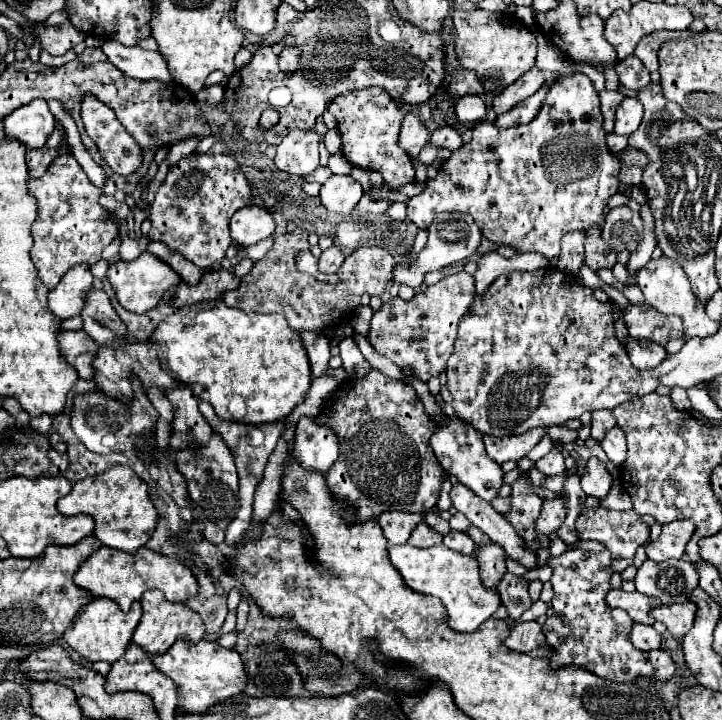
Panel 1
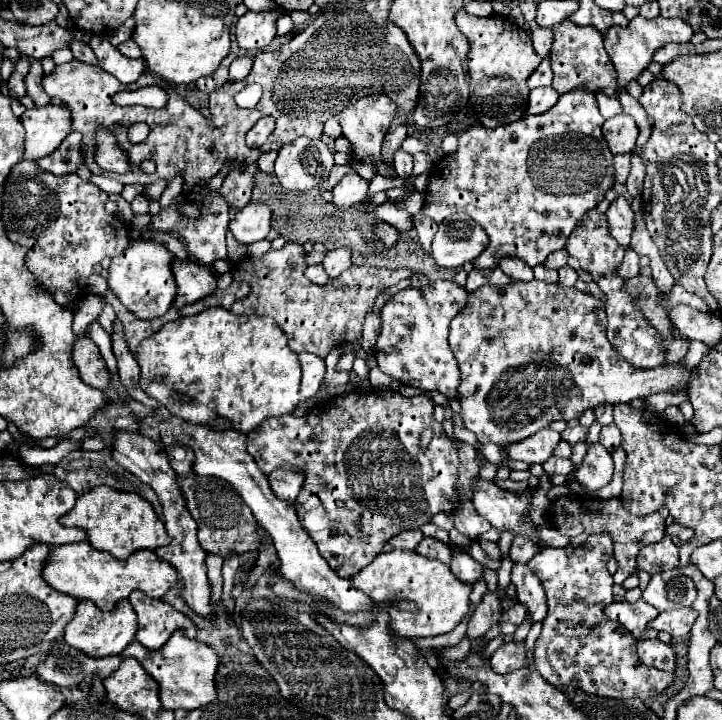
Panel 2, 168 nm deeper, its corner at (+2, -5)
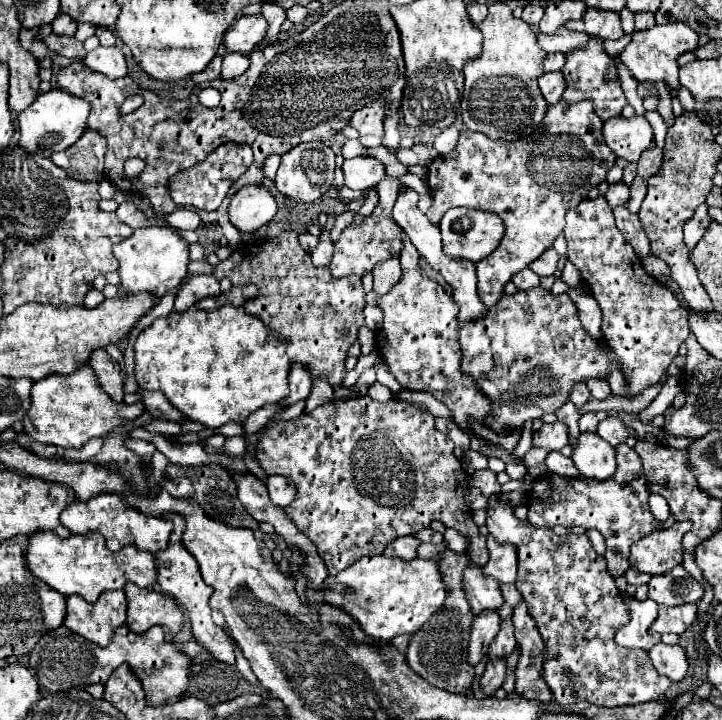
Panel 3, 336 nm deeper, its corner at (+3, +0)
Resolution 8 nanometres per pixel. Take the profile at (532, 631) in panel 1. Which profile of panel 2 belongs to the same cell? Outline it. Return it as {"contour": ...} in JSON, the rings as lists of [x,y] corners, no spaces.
{"contour":[[[508,640],[506,644],[502,644],[490,658],[490,666],[494,672],[498,674],[506,674],[512,672],[516,668],[524,668],[526,666],[526,648],[524,644],[514,644],[512,640]]]}

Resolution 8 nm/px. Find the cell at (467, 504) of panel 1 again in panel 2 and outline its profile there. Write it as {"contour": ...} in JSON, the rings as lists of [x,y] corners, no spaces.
{"contour":[[[516,564],[512,568],[512,582],[518,588],[516,598],[520,604],[528,608],[528,616],[532,624],[542,622],[546,616],[546,596],[544,596],[540,578],[534,572],[530,572],[526,564]]]}

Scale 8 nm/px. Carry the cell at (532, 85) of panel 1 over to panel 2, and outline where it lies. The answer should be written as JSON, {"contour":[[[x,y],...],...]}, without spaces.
{"contour":[[[544,58],[540,66],[534,70],[534,74],[528,78],[528,86],[538,88],[538,86],[550,86],[550,84],[552,84],[552,68],[550,68],[550,60]]]}

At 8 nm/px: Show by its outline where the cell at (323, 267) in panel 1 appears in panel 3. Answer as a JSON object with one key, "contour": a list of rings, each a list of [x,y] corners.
{"contour":[[[369,215],[363,225],[349,224],[349,227],[341,233],[339,241],[335,243],[335,255],[329,265],[331,275],[335,277],[347,277],[347,275],[363,275],[365,271],[371,271],[379,261],[391,257],[393,253],[401,251],[401,227],[393,219],[379,219]]]}

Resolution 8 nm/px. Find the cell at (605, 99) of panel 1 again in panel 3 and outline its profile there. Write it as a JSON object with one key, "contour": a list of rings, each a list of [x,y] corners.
{"contour":[[[667,23],[667,25],[655,25],[645,31],[635,31],[631,35],[629,45],[621,53],[621,61],[627,69],[631,69],[635,79],[649,79],[649,81],[663,81],[677,91],[677,57],[685,51],[693,51],[697,47],[697,33],[691,31],[685,23]]]}

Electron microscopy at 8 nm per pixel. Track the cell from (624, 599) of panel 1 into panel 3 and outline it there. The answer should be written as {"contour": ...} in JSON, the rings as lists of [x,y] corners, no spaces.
{"contour":[[[623,595],[623,603],[627,605],[627,611],[629,611],[629,623],[619,627],[619,631],[615,633],[615,641],[623,647],[649,651],[653,647],[649,627],[657,619],[659,605],[651,599],[639,601],[629,595]]]}

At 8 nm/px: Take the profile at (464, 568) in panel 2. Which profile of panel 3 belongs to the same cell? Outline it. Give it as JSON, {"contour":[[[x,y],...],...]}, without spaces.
{"contour":[[[469,563],[463,573],[463,589],[475,615],[483,609],[499,609],[503,603],[499,583],[493,577],[483,575],[483,569],[475,563]]]}

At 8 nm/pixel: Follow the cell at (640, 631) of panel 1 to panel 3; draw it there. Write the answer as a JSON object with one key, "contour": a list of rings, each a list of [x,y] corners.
{"contour":[[[657,643],[651,647],[649,651],[649,659],[653,663],[653,667],[669,677],[671,681],[681,681],[687,673],[687,659],[685,659],[685,651],[679,645],[665,645],[665,643]]]}

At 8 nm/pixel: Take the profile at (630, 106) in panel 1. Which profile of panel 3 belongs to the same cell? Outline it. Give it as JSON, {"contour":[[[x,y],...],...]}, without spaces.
{"contour":[[[611,117],[603,123],[603,139],[607,147],[625,161],[639,161],[647,147],[655,145],[653,129],[645,117]]]}

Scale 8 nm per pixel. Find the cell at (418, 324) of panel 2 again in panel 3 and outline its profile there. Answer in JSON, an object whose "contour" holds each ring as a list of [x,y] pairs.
{"contour":[[[402,231],[402,240],[401,281],[379,301],[385,321],[377,335],[377,347],[385,365],[403,387],[433,393],[437,401],[449,407],[457,425],[461,429],[469,429],[467,417],[475,417],[479,421],[479,415],[487,415],[487,399],[483,399],[475,383],[471,383],[471,379],[459,371],[459,307],[445,287],[429,277],[423,277],[418,265],[420,255],[405,231]]]}

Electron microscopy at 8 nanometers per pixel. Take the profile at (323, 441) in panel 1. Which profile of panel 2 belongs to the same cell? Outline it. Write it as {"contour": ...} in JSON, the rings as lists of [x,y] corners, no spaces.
{"contour":[[[276,470],[268,476],[270,488],[276,498],[284,498],[286,502],[294,502],[300,488],[302,488],[302,472],[298,470]]]}

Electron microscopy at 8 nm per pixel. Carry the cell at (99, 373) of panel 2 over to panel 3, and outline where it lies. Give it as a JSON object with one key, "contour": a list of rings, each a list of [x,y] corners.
{"contour":[[[95,349],[89,357],[89,367],[97,375],[99,387],[117,403],[123,401],[123,377],[119,371],[119,365],[103,351]]]}

